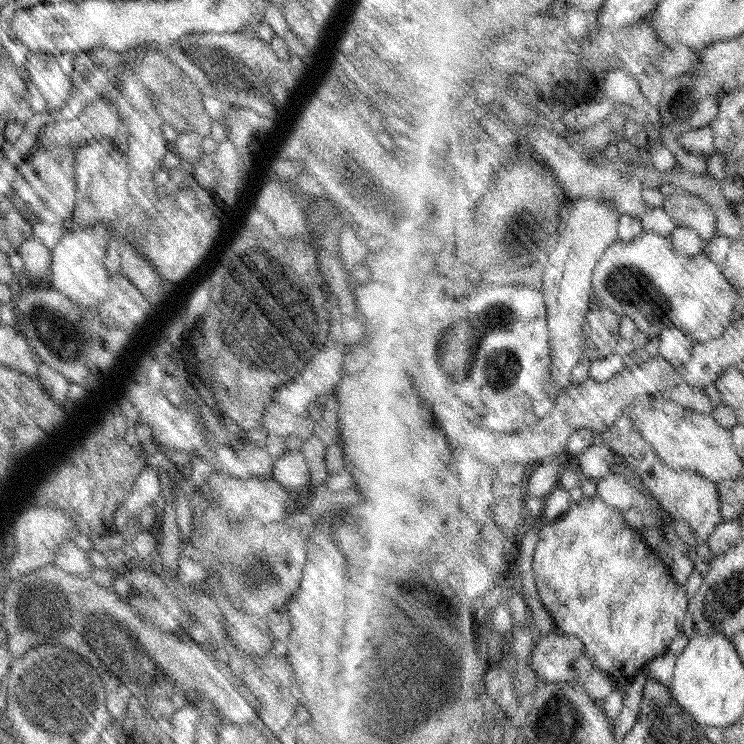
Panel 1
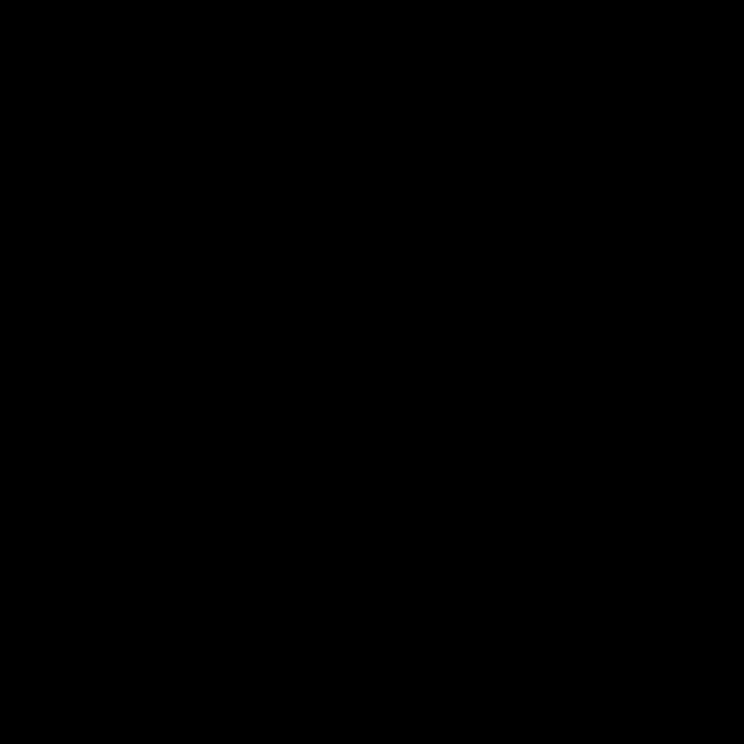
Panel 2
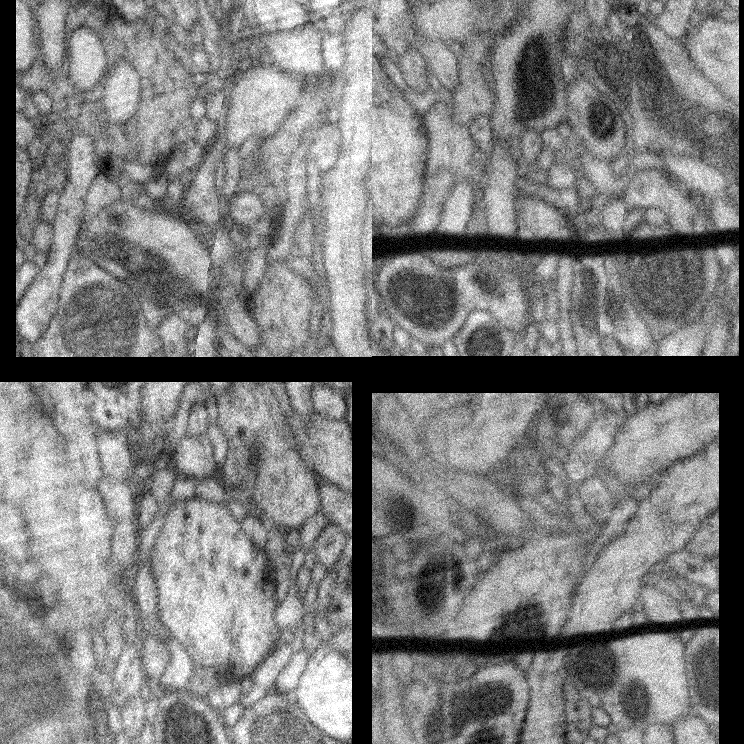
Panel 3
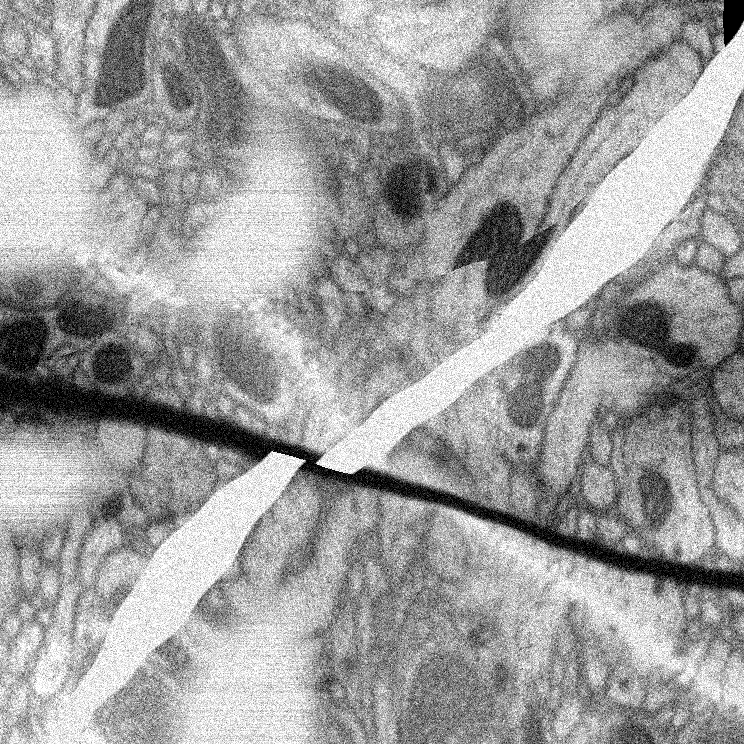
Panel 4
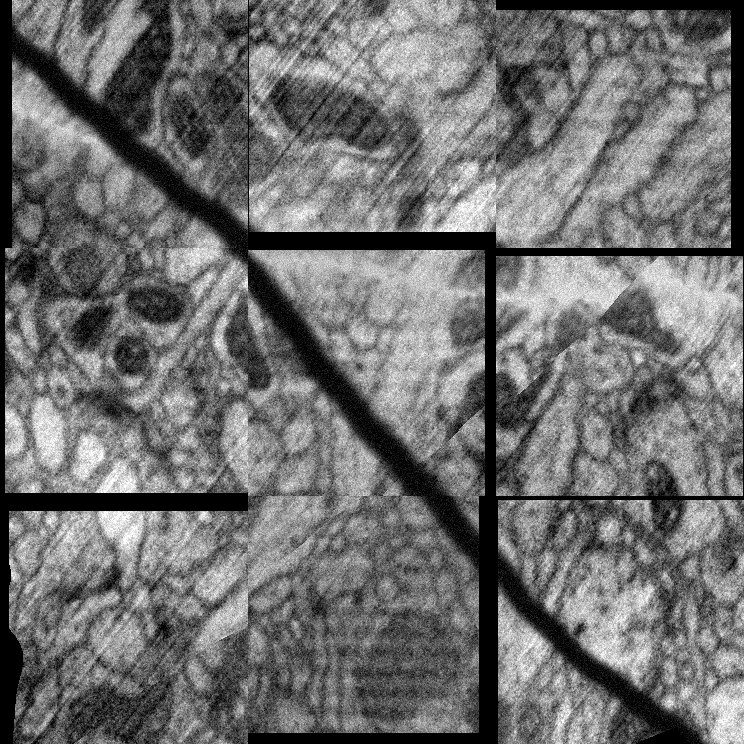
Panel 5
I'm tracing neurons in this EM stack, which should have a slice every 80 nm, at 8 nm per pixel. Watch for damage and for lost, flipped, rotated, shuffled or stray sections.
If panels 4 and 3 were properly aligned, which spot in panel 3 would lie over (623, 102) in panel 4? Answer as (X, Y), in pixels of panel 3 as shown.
(648, 506)

